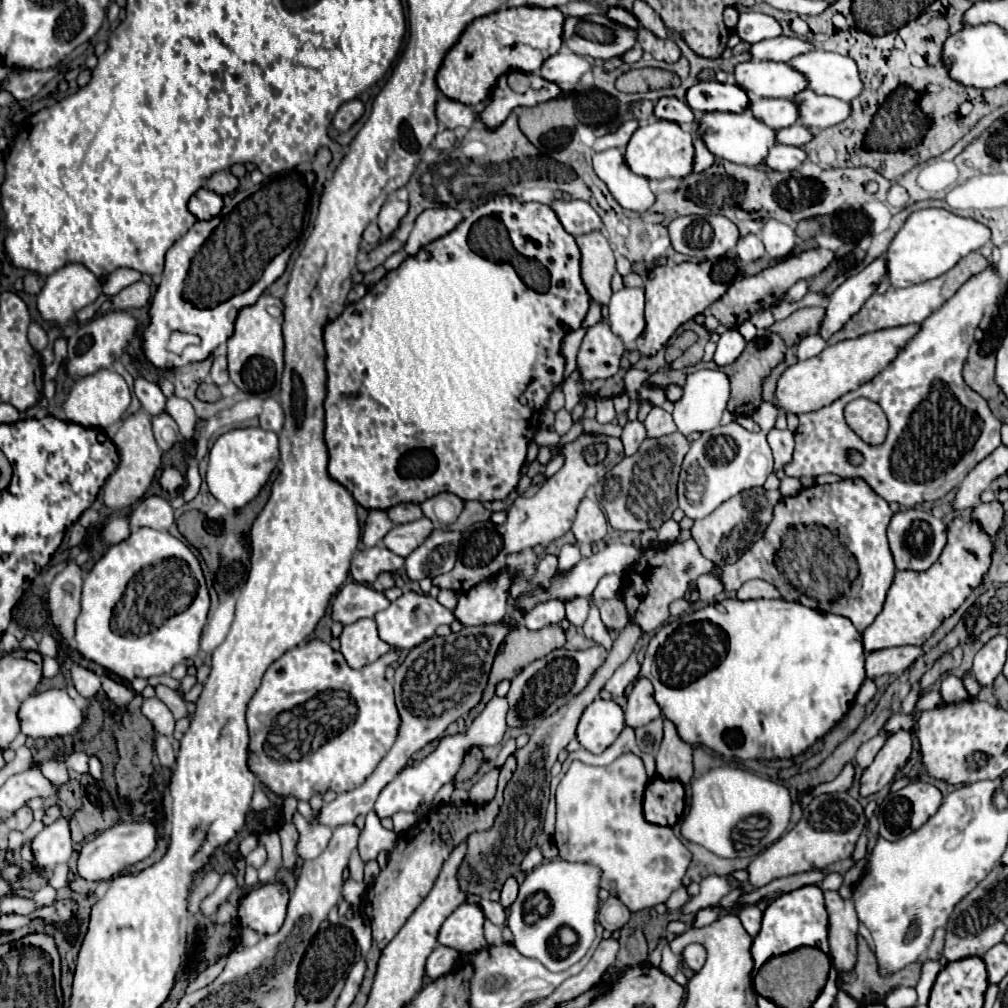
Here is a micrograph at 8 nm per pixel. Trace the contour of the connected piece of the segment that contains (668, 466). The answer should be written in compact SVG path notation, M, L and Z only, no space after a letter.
M681 432L661 438L645 438L633 456L625 456L595 484L597 500L605 508L607 520L615 530L641 534L649 528L659 530L661 524L671 518L677 508L681 460L685 458L685 452L689 452L689 446L691 442Z

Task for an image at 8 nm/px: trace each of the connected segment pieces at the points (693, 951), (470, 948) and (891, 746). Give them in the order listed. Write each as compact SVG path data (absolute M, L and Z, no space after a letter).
M689 944L685 950L683 950L683 960L689 964L689 968L693 972L701 970L703 964L705 964L705 948L701 944Z
M465 902L443 922L439 930L439 944L475 954L485 946L483 922L485 916L481 906Z
M899 730L891 734L885 746L875 756L873 764L863 770L863 776L859 780L859 794L867 798L871 794L877 794L881 788L885 788L911 756L911 748L913 748L913 740L909 732Z

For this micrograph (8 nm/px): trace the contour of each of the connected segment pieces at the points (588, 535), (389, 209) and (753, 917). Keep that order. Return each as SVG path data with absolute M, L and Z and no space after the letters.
M585 496L581 500L571 530L577 538L577 546L581 548L581 554L591 556L593 544L599 542L607 532L605 514L593 496Z
M387 200L383 204L383 208L379 212L379 218L377 218L377 224L383 232L383 238L389 238L397 230L397 226L399 226L401 218L407 214L407 210L409 210L409 202Z
M743 906L739 912L737 912L737 918L741 920L743 928L747 930L749 936L757 936L759 928L761 928L761 918L763 918L763 912L757 908L757 906Z

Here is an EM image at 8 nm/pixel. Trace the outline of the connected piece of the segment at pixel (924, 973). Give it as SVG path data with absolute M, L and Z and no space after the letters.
M923 960L921 962L921 976L919 976L919 982L915 986L917 992L917 1005L927 1005L929 1001L930 992L932 986L941 970L941 964L937 960Z

